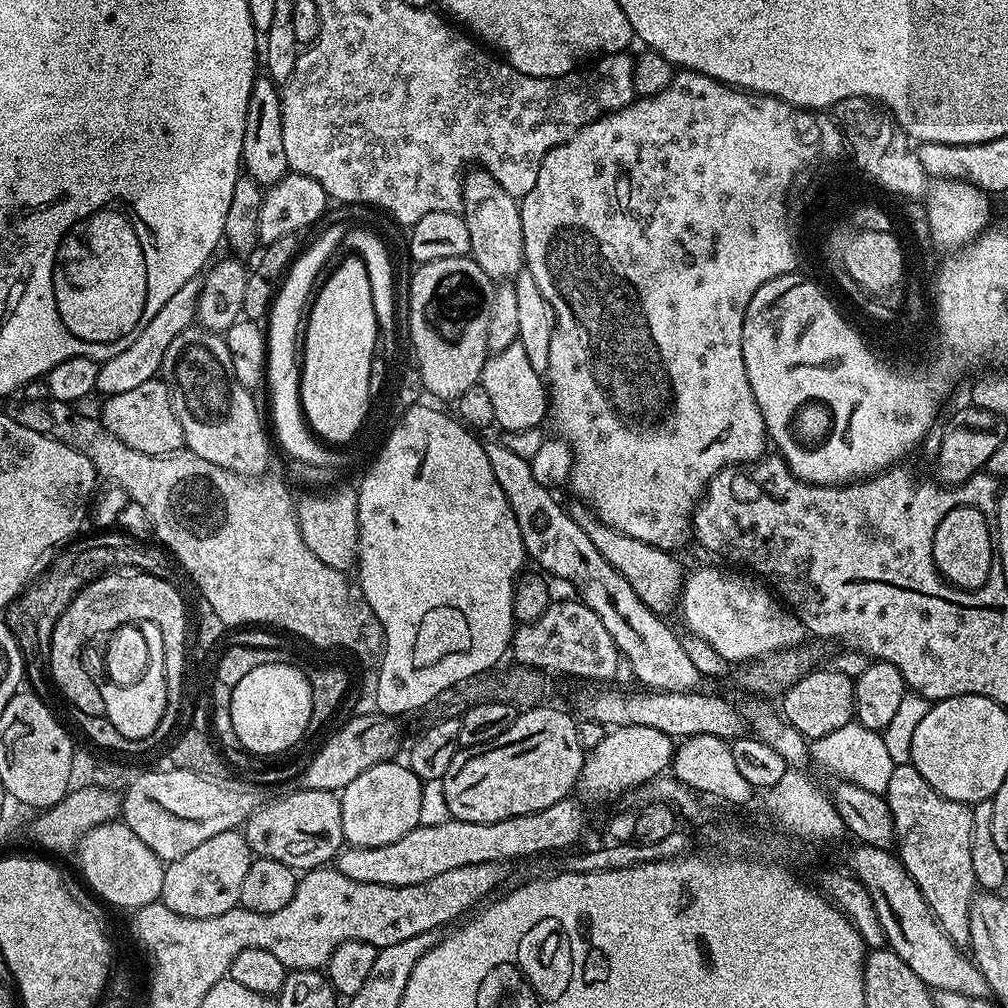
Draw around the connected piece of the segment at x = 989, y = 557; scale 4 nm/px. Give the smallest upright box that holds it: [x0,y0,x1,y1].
[932,506,994,591]

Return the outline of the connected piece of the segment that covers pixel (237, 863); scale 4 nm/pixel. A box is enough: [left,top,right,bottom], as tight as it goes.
[160,831,254,918]

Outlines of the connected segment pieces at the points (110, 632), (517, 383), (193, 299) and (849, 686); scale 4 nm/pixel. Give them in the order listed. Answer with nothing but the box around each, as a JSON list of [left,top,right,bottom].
[[76,616,154,697],[479,343,550,433],[96,277,201,398],[782,668,856,741]]

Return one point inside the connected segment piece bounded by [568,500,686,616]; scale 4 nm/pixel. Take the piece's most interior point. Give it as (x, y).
(657, 577)

